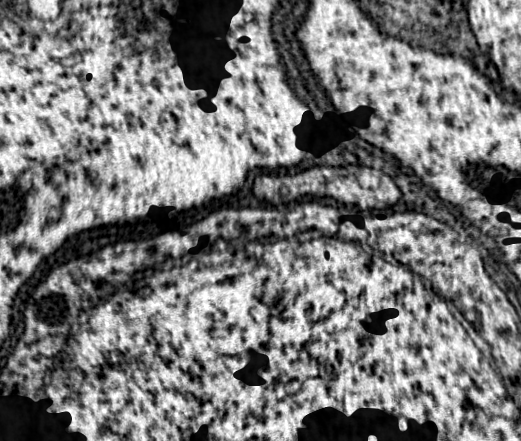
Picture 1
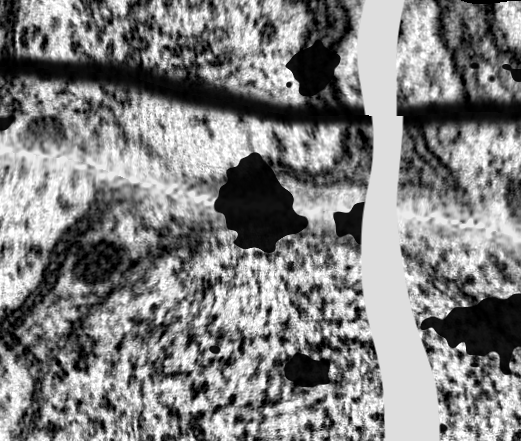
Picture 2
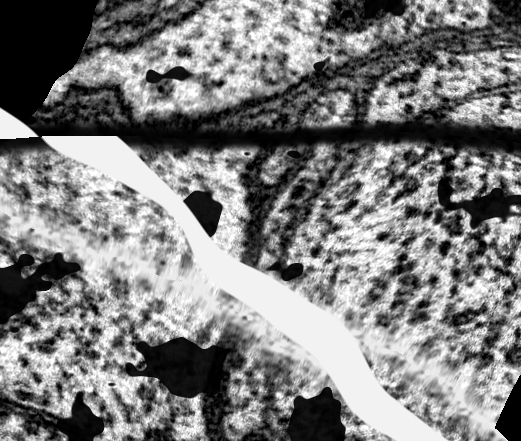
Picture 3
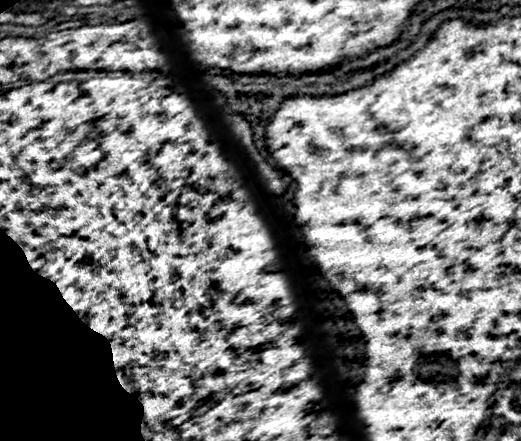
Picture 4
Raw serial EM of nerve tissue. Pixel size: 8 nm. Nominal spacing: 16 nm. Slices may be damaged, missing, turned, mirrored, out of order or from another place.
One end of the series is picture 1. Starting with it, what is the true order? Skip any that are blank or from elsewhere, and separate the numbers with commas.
1, 2, 3, 4

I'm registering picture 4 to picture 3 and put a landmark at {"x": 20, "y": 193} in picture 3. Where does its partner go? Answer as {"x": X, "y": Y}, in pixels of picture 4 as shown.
{"x": 518, "y": 119}

